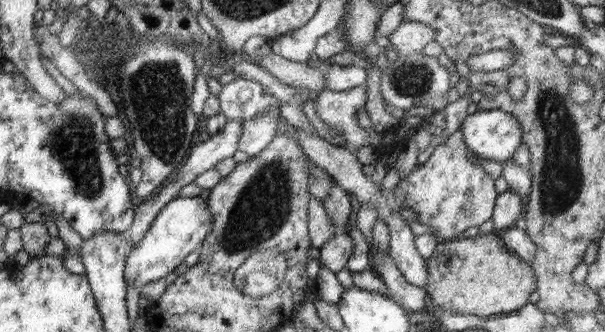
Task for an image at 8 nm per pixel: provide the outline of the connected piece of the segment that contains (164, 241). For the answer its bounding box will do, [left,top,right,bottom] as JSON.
[124,197,214,289]

